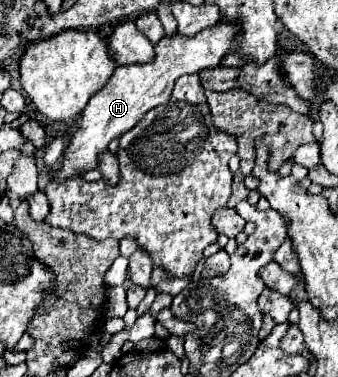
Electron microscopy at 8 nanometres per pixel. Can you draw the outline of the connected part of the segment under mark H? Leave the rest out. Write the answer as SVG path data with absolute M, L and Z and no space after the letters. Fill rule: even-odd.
M219 22L191 38L185 38L181 34L165 36L155 44L155 58L151 62L119 66L117 72L113 72L113 80L109 80L109 84L105 84L105 88L101 88L101 92L97 92L85 106L85 112L79 118L79 130L65 150L57 178L67 180L75 174L97 168L97 154L103 152L113 138L119 138L127 130L131 130L151 108L169 102L173 84L179 76L197 74L199 70L219 66L221 58L231 50L237 32L241 32L237 24Z

